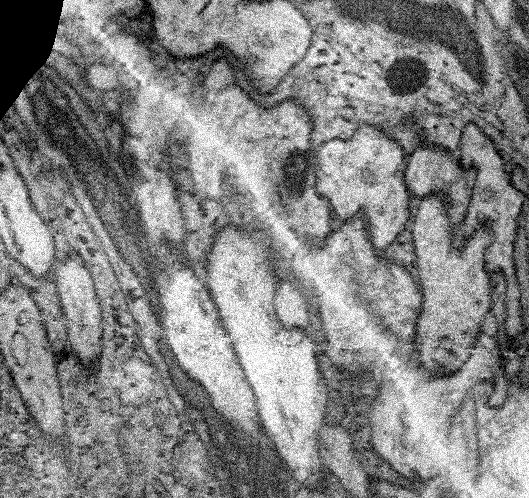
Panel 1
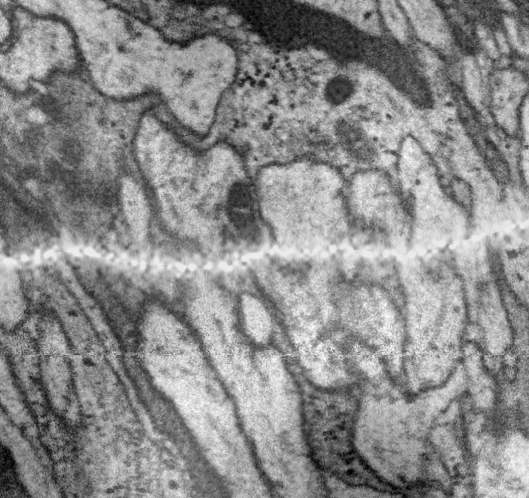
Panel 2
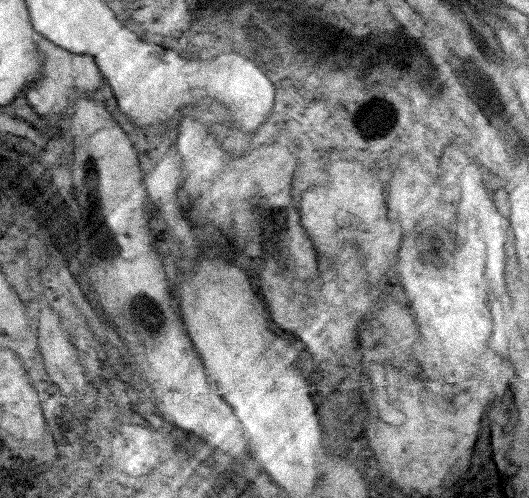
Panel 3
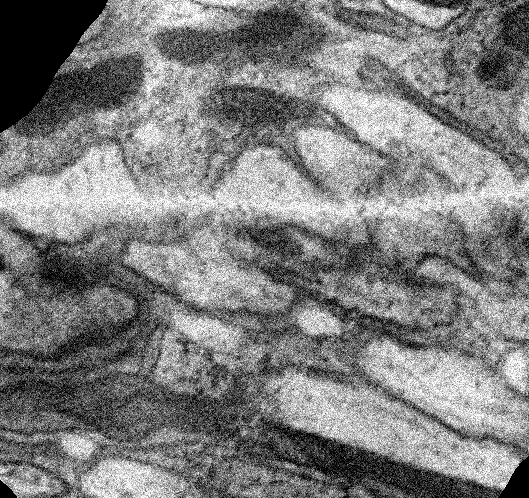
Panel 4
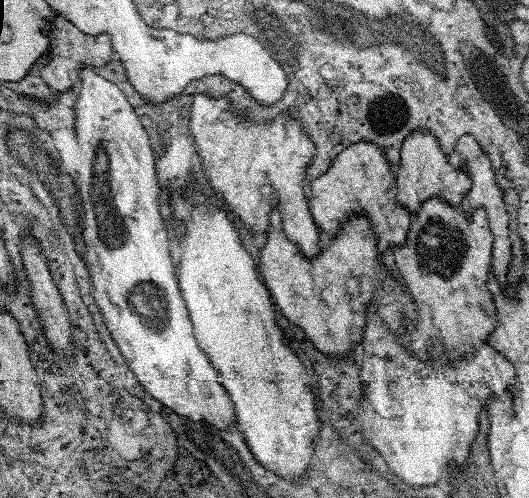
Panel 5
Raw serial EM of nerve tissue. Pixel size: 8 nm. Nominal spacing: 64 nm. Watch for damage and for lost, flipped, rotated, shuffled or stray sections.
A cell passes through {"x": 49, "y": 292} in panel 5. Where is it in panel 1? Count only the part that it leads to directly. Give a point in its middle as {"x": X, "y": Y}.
{"x": 75, "y": 284}

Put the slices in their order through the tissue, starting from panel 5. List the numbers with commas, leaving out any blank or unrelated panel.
5, 3, 1, 2, 4

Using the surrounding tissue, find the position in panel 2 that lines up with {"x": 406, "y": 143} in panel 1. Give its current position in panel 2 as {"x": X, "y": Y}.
{"x": 344, "y": 157}

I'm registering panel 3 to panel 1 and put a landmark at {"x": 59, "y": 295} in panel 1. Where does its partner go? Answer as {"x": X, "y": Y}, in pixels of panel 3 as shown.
{"x": 49, "y": 373}

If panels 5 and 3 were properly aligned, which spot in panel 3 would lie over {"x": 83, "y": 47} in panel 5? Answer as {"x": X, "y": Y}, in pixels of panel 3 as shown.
{"x": 68, "y": 66}

